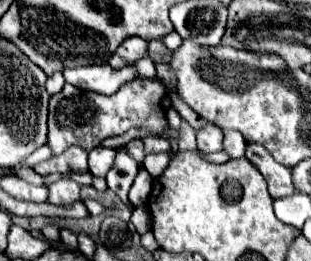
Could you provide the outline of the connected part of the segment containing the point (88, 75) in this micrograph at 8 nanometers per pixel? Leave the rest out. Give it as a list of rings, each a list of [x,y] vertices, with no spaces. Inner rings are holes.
[[[107,63],[85,65],[85,67],[65,67],[63,75],[67,83],[85,91],[101,93],[101,95],[113,95],[125,81],[131,81],[137,77],[135,67],[123,67],[115,71]]]

